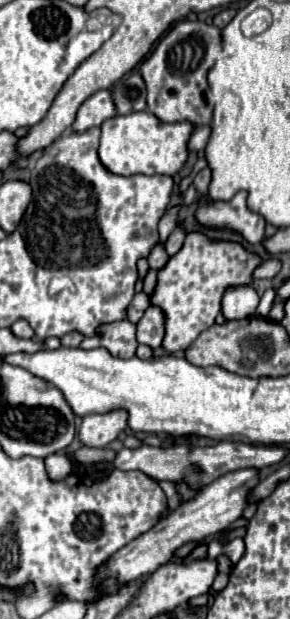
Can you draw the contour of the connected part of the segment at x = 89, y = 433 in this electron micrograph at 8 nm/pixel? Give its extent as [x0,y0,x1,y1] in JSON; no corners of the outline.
[78,410,128,448]

